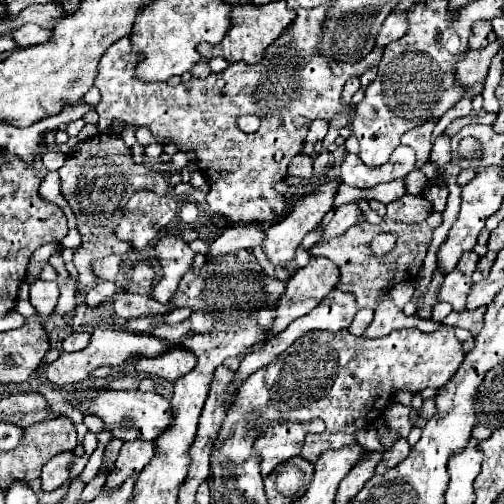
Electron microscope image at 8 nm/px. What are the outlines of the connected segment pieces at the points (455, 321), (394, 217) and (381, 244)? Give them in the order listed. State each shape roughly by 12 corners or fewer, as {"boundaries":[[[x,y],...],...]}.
{"boundaries":[[[485,307],[449,313],[443,325],[463,327],[477,335]],[[423,195],[387,205],[385,221],[423,223],[433,207]],[[382,233],[369,247],[377,257],[395,247],[395,235]]]}

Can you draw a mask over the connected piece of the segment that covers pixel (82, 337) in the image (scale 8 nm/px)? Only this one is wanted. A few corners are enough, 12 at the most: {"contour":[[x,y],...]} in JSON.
{"contour":[[73,333],[63,341],[63,351],[81,351],[91,335]]}

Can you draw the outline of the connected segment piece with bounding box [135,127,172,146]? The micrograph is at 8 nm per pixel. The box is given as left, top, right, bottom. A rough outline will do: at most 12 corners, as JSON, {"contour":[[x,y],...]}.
{"contour":[[147,127],[135,132],[136,140],[141,145],[149,143],[172,143],[169,139],[157,139]]}

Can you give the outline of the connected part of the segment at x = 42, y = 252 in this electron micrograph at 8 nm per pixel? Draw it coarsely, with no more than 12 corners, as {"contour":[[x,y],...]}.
{"contour":[[61,243],[41,245],[31,261],[45,263],[53,251],[61,251]]}

